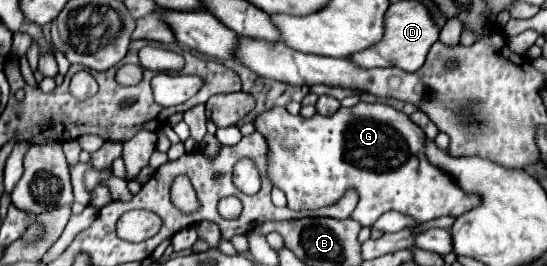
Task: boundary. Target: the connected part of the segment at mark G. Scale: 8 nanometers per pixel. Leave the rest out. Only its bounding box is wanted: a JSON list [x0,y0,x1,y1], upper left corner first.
[254,103,482,227]

